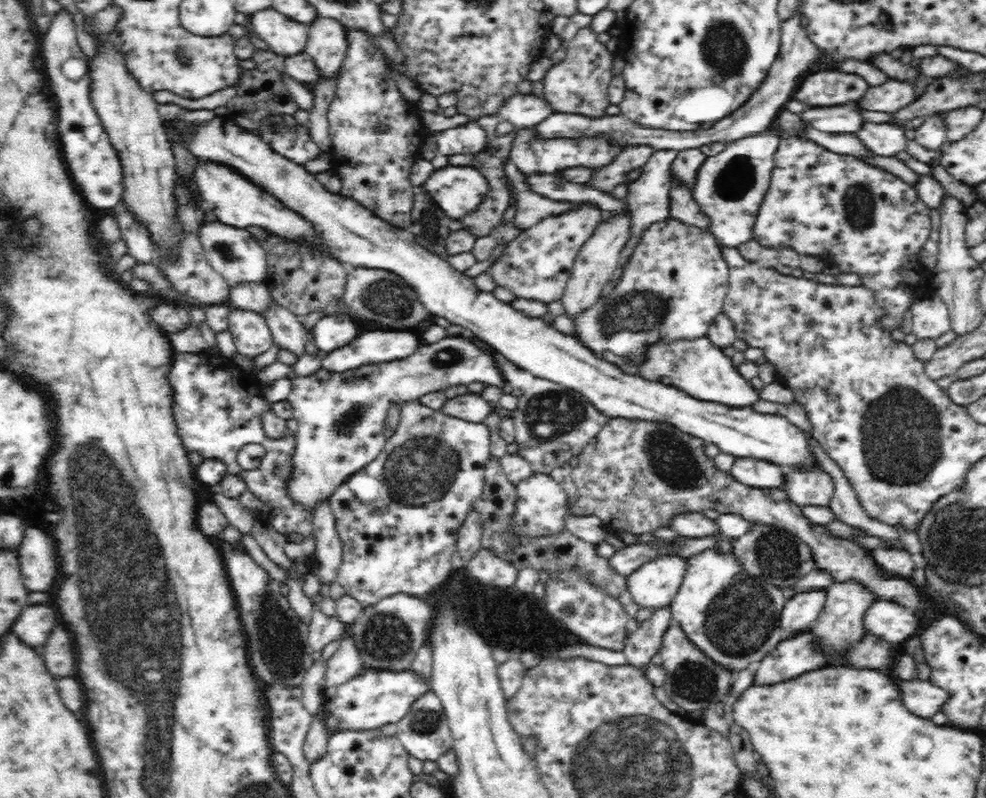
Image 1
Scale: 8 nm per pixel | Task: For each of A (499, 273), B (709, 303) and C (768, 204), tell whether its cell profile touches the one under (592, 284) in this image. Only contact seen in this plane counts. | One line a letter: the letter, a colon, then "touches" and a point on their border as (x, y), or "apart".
A: touches (575, 257)
B: touches (585, 308)
C: apart

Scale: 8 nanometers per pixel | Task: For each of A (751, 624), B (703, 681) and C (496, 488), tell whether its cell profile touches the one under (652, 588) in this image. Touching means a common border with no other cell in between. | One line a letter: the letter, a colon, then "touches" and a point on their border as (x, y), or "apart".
A: touches (681, 582)
B: apart
C: touches (629, 594)

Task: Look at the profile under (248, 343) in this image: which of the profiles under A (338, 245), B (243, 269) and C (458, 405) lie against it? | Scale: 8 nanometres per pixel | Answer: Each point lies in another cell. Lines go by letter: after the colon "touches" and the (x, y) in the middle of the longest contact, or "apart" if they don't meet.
A: apart
B: apart
C: apart

